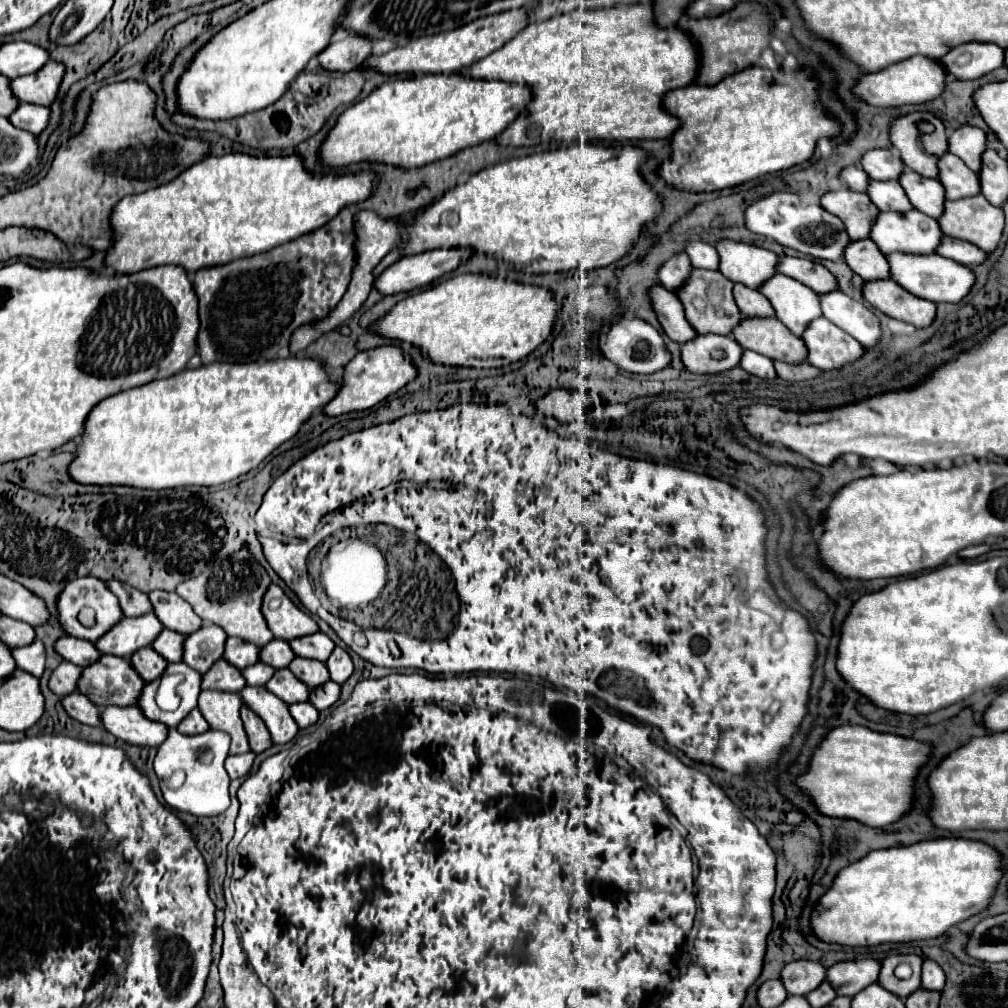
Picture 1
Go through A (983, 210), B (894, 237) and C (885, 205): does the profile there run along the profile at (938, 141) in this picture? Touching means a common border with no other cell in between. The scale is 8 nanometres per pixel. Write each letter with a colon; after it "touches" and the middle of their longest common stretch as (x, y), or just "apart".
A: apart
B: apart
C: apart

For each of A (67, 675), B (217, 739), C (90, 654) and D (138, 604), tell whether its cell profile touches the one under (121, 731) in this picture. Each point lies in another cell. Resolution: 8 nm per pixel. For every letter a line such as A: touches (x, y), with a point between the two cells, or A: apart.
A: apart
B: touches (165, 738)
C: apart
D: apart

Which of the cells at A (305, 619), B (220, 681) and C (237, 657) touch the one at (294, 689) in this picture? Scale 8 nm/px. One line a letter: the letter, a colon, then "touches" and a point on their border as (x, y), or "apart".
A: apart
B: apart
C: apart

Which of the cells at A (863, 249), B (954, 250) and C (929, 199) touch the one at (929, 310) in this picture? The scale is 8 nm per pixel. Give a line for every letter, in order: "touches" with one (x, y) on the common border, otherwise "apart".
A: touches (877, 279)
B: apart
C: apart

